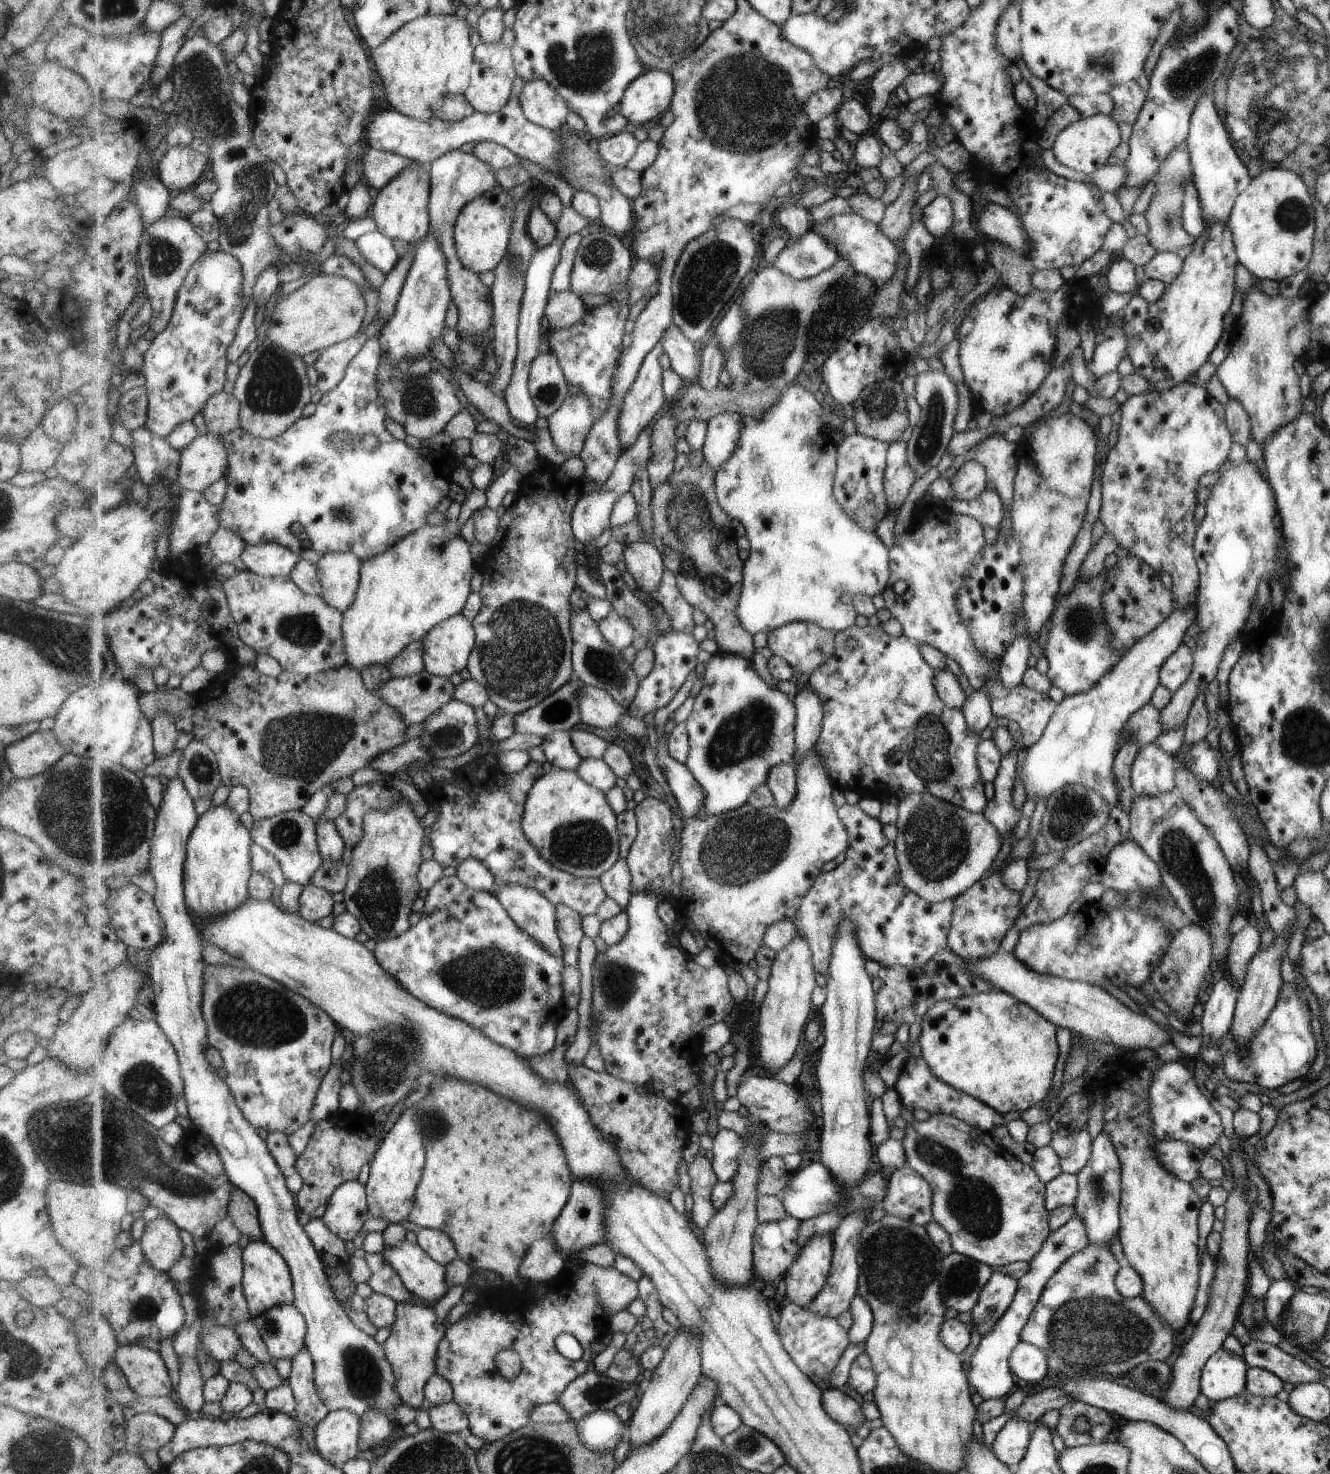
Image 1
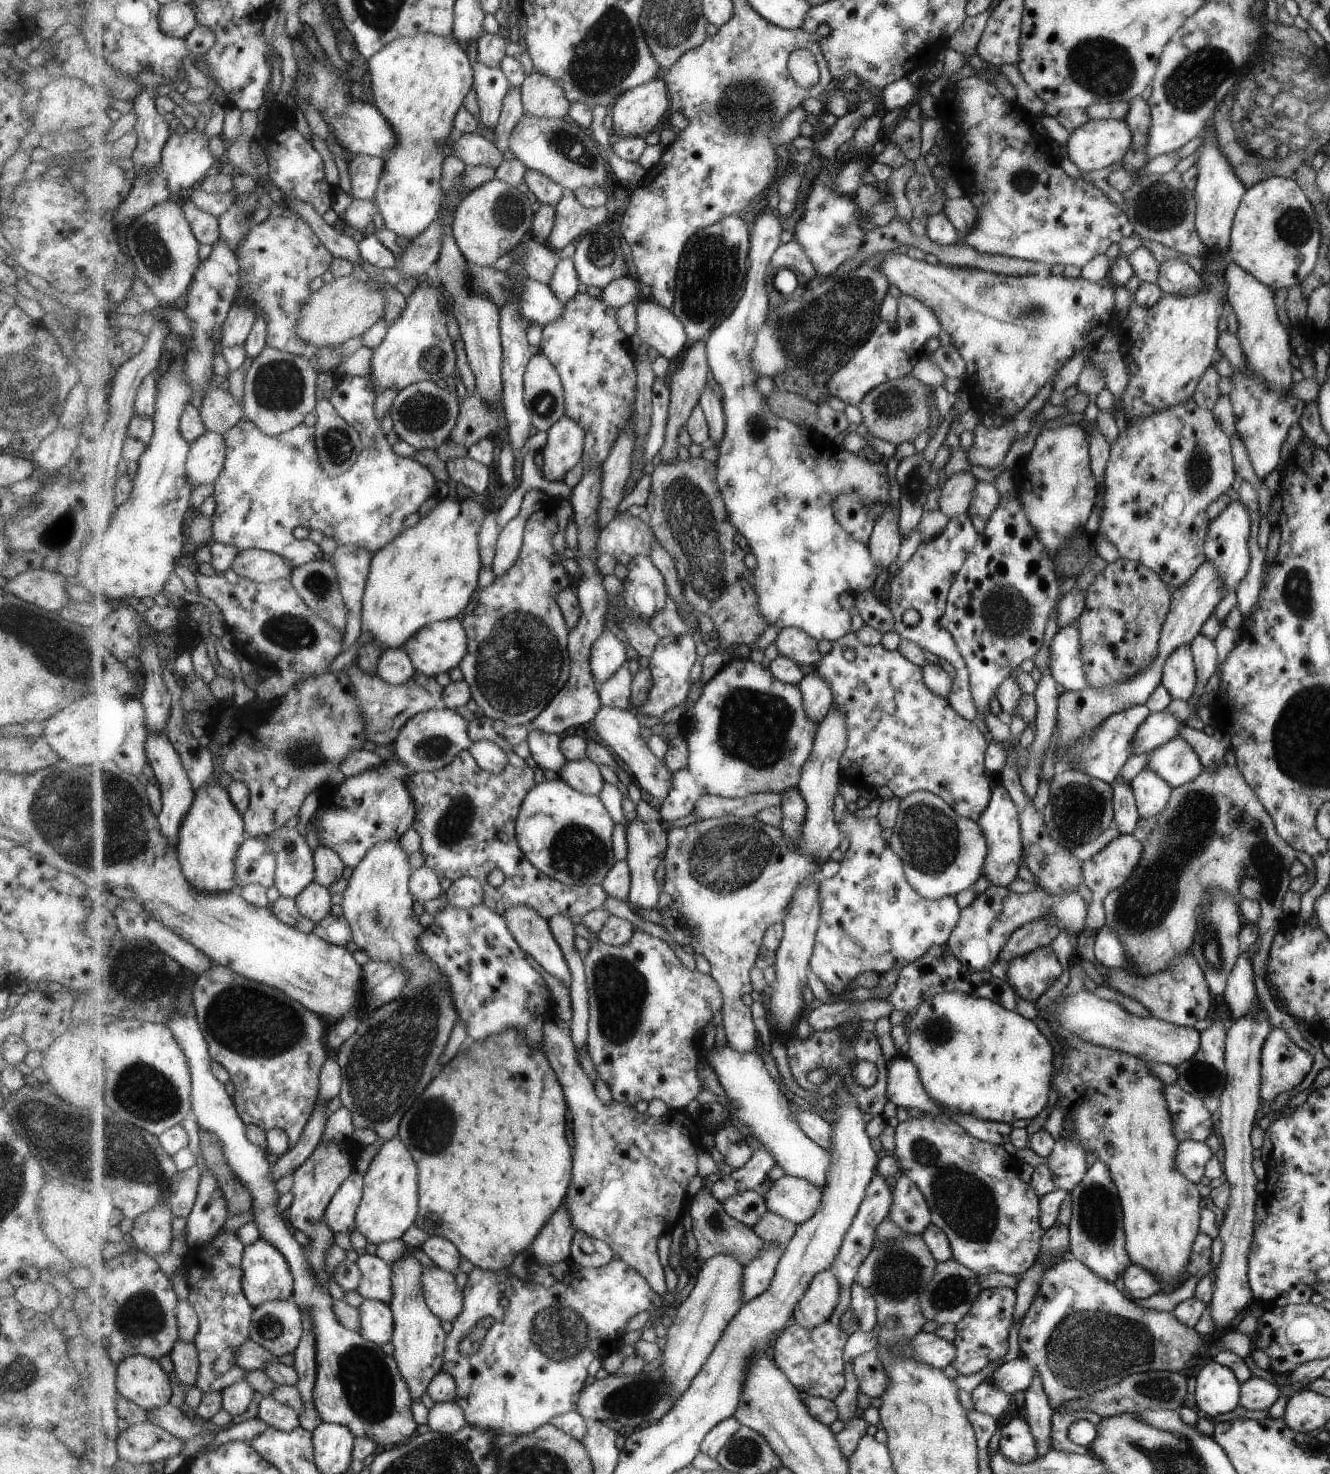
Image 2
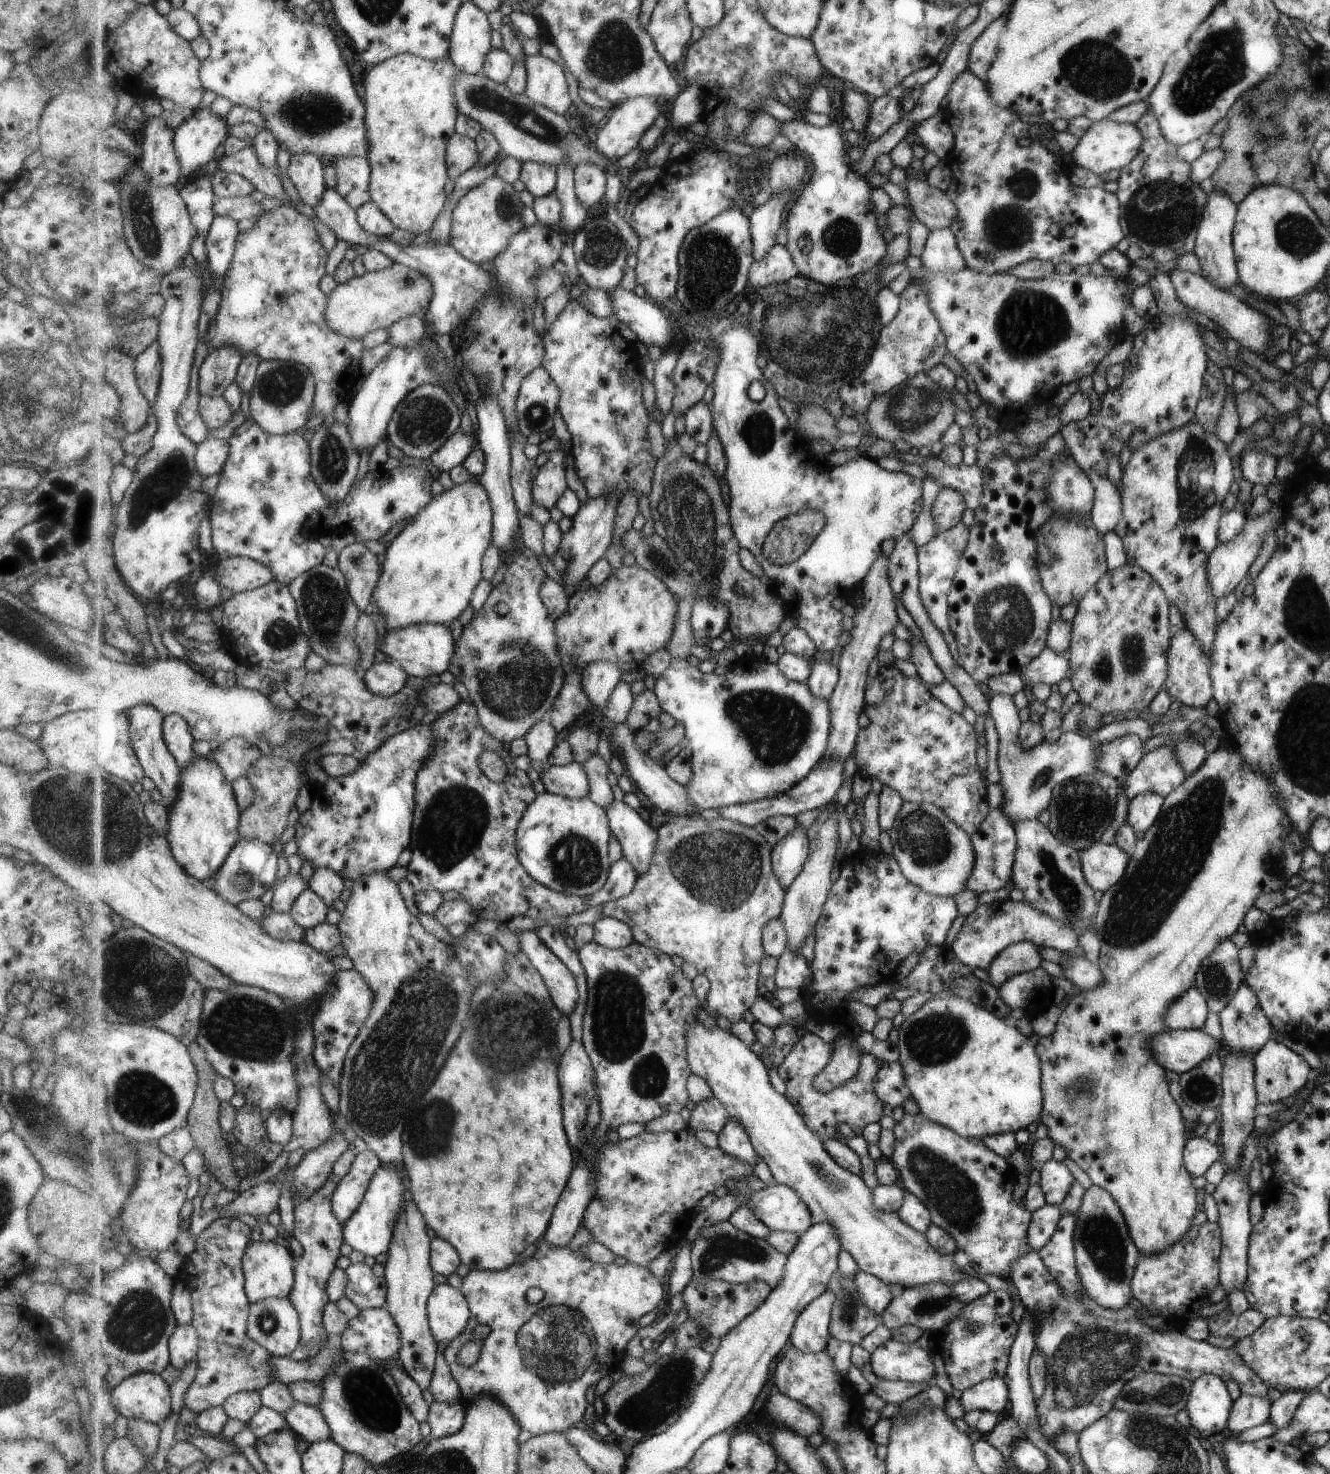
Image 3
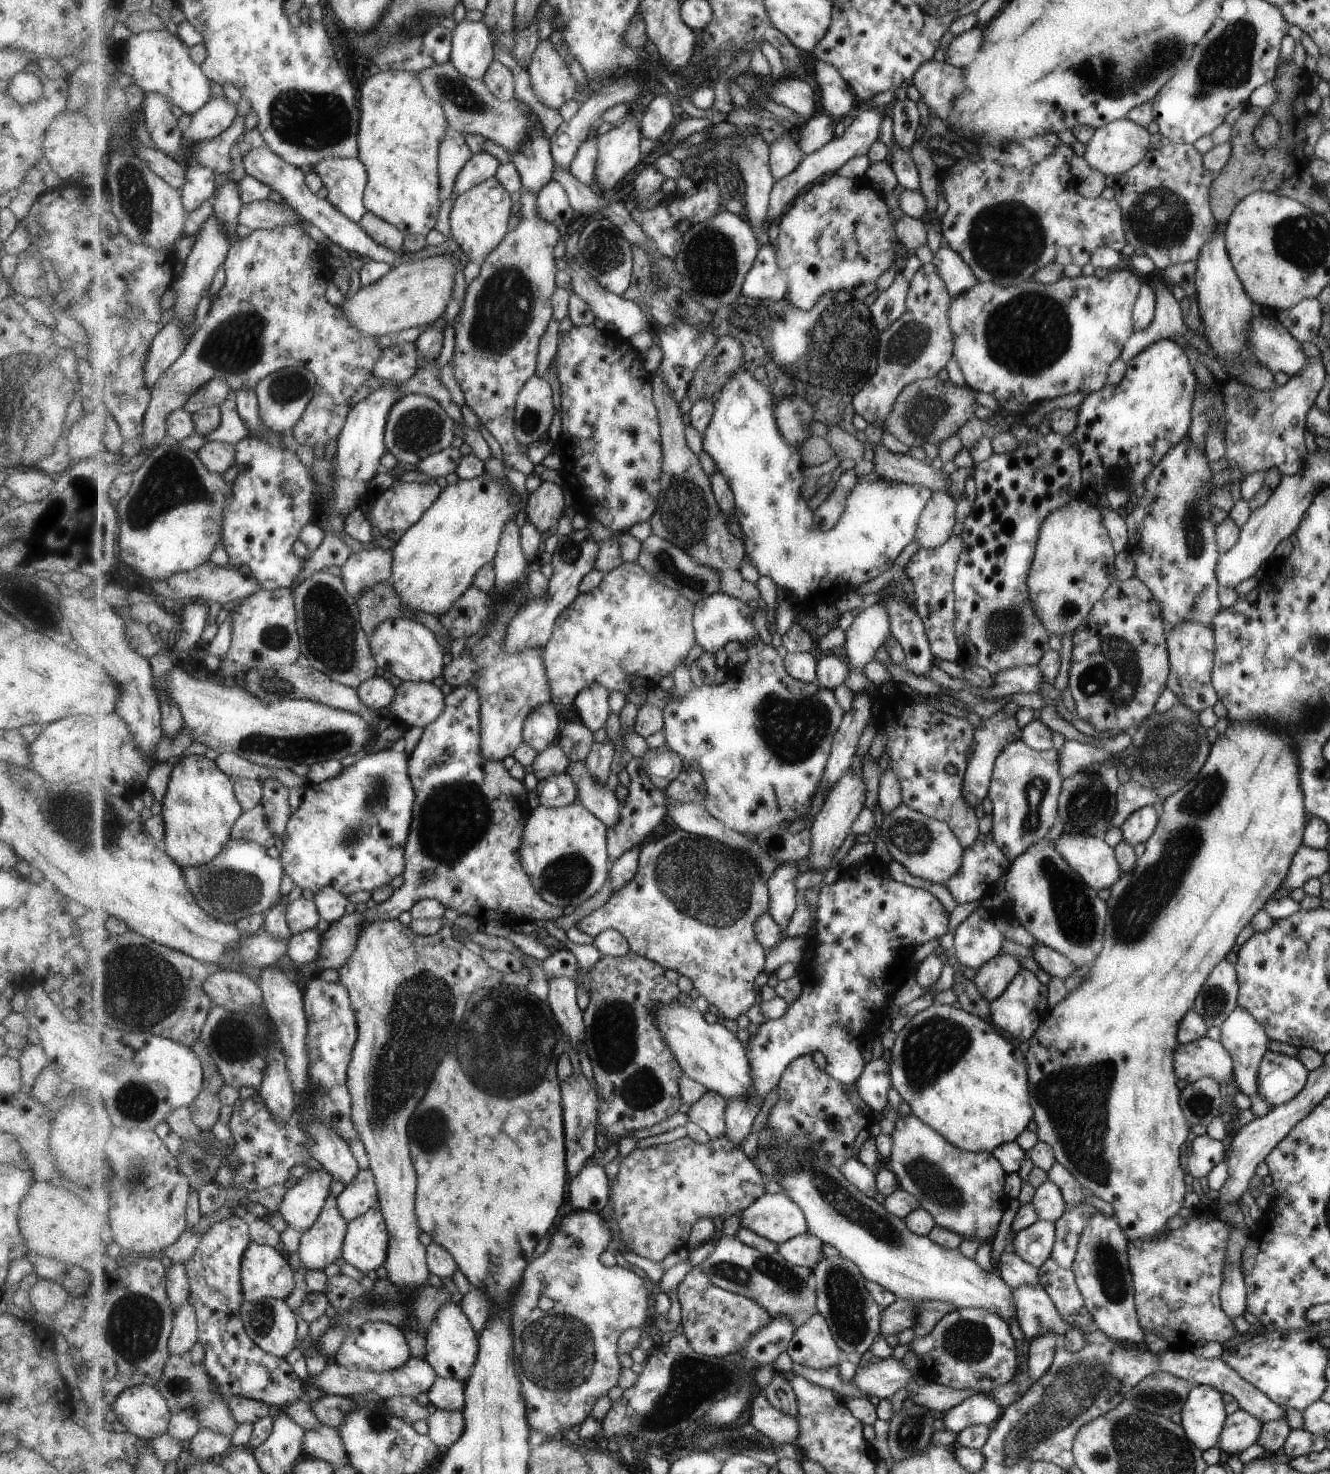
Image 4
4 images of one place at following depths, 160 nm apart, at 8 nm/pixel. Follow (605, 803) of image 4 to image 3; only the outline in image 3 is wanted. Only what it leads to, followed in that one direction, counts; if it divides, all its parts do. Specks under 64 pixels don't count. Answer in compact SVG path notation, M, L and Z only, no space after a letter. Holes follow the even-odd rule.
M614 800L614 803L610 807L607 807L606 811L610 818L612 831L623 845L624 856L635 865L635 868L638 870L640 875L647 872L654 859L658 830L653 830L651 824L647 824L647 822L639 816L639 812L630 808L623 801Z

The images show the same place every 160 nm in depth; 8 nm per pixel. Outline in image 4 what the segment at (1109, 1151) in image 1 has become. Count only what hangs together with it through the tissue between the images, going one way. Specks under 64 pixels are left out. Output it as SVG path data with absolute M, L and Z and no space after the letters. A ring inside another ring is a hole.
M1095 1210L1093 1218L1089 1218L1088 1225L1080 1235L1071 1270L1075 1274L1076 1286L1084 1296L1085 1309L1092 1316L1095 1328L1105 1332L1111 1342L1141 1344L1144 1340L1139 1316L1136 1314L1128 1244L1116 1217L1104 1216Z

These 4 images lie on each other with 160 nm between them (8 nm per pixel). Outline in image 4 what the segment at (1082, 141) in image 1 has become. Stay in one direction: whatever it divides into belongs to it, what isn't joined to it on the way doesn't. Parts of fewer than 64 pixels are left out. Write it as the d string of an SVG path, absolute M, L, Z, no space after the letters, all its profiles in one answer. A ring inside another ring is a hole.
M1125 118L1118 119L1094 130L1091 139L1085 144L1082 158L1093 170L1097 170L1107 177L1115 177L1136 166L1137 162L1145 157L1147 146L1149 146L1149 134L1145 127L1141 128Z

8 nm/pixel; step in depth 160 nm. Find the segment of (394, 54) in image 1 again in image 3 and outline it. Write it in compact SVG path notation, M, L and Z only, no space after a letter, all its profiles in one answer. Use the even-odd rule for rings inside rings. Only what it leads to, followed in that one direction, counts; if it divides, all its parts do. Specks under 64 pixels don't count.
M405 53L388 58L387 61L379 63L367 73L367 82L365 82L364 88L364 103L367 109L366 126L368 127L368 139L371 144L367 157L372 166L370 184L372 201L375 202L375 204L377 204L377 206L388 216L388 219L395 224L396 228L407 230L414 235L421 234L421 232L427 233L428 230L432 230L437 222L437 218L440 217L440 214L444 210L446 203L445 198L447 198L447 192L445 192L445 186L447 186L447 180L450 178L448 175L448 162L446 161L447 149L450 138L456 133L456 124L458 114L460 113L454 95L454 84L456 83L456 78L460 75L460 72L461 71L450 57L430 61L418 57L417 55Z

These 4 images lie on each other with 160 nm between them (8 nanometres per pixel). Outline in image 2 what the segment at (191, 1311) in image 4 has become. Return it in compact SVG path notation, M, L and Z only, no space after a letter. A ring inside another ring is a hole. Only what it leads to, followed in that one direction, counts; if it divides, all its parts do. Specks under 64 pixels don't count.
M179 1339L169 1356L173 1359L176 1376L180 1382L187 1387L195 1385L200 1371L200 1362L198 1348L194 1341Z

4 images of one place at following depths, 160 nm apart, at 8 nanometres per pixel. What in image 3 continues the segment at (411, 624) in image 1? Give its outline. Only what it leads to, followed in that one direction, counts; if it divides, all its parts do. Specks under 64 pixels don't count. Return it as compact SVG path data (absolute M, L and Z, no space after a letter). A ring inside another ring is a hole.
M465 482L462 485L454 485L449 490L443 491L440 495L433 497L433 500L415 517L410 523L394 538L387 546L385 561L383 562L383 572L377 588L374 590L373 598L379 608L382 618L386 621L387 631L400 629L409 625L419 623L437 623L447 625L463 614L463 610L469 606L473 592L477 588L477 584L483 579L482 565L485 553L492 545L494 539L494 510L492 507L492 498L488 490L482 483Z

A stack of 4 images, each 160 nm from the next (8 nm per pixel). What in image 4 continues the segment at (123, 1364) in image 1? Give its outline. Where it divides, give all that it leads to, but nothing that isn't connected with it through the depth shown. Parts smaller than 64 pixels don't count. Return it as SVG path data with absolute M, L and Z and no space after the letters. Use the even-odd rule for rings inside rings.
M131 1386L121 1392L112 1413L120 1431L154 1440L169 1431L173 1412L157 1386Z

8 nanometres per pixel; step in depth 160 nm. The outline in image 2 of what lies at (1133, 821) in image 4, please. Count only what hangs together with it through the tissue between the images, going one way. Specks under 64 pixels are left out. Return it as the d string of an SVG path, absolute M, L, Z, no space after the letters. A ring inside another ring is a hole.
M1143 767L1128 784L1136 801L1139 818L1152 820L1168 802L1172 788L1154 771Z

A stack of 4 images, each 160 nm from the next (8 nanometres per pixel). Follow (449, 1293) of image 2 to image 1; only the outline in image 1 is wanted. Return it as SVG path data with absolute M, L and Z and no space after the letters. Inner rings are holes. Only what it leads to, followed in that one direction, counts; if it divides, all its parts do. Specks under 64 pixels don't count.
M405 1239L396 1247L382 1252L401 1275L405 1286L431 1306L449 1292L445 1265L433 1260L419 1242L411 1243Z

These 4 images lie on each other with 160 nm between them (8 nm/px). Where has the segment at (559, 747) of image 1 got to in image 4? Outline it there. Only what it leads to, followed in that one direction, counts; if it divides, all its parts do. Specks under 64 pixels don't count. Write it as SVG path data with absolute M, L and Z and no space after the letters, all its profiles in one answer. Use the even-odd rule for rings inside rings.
M553 702L541 704L527 719L524 728L524 742L537 752L545 751L555 740L559 740L561 720Z

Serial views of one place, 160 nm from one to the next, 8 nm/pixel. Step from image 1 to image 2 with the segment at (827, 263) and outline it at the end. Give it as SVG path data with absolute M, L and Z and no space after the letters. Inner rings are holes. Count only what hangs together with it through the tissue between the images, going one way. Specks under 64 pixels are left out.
M795 238L788 243L783 243L775 251L770 266L773 268L790 268L805 278L813 278L815 274L818 274L818 270L812 260L809 260L804 247Z

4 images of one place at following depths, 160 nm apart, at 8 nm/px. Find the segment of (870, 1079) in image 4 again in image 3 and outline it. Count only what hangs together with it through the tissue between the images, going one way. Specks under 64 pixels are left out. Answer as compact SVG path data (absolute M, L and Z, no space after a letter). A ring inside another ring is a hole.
M885 1061L877 1073L875 1084L876 1093L886 1106L897 1108L906 1098L911 1097L905 1084L903 1067L898 1061Z

